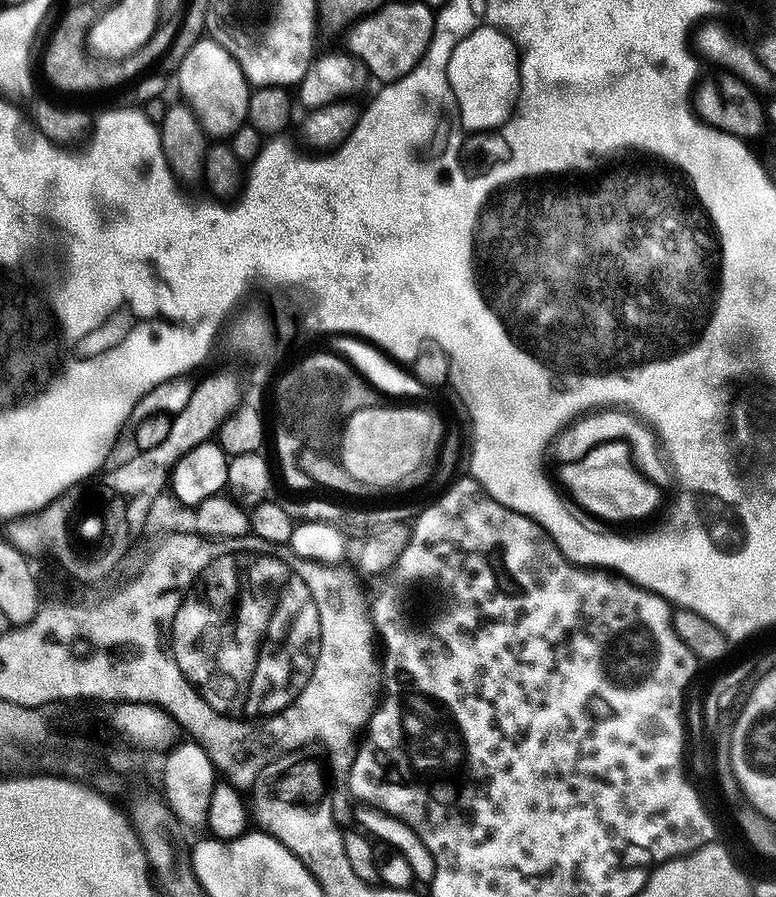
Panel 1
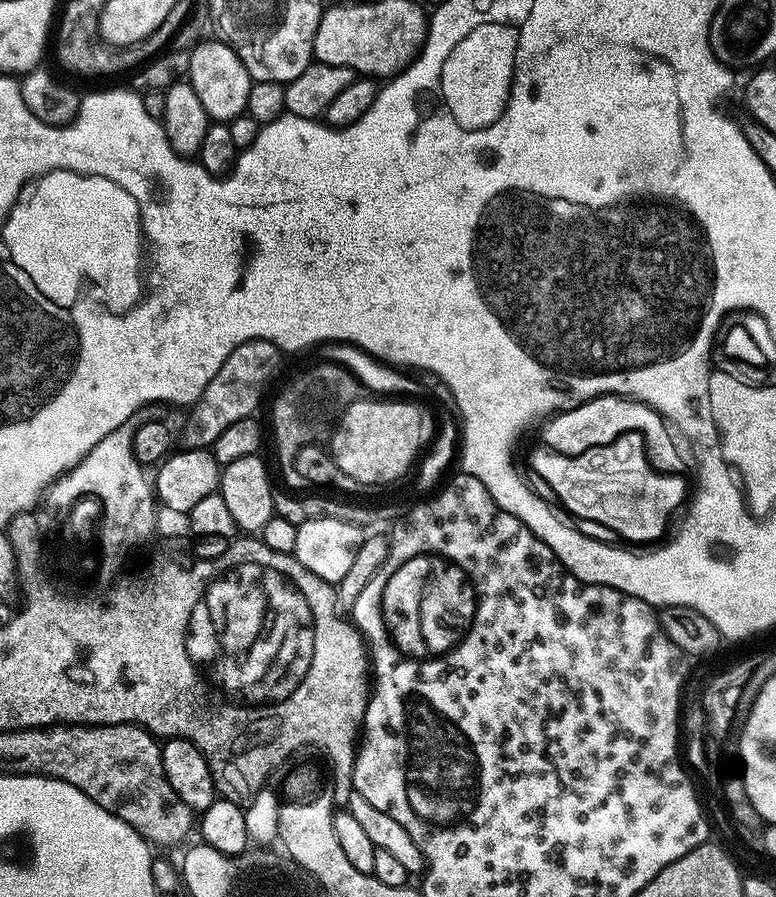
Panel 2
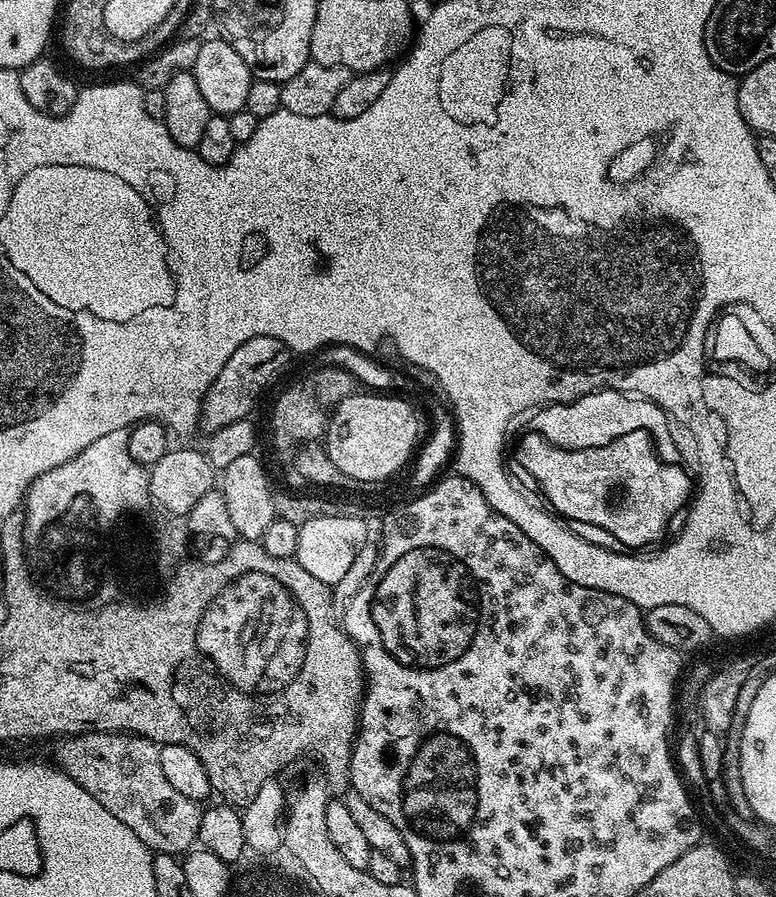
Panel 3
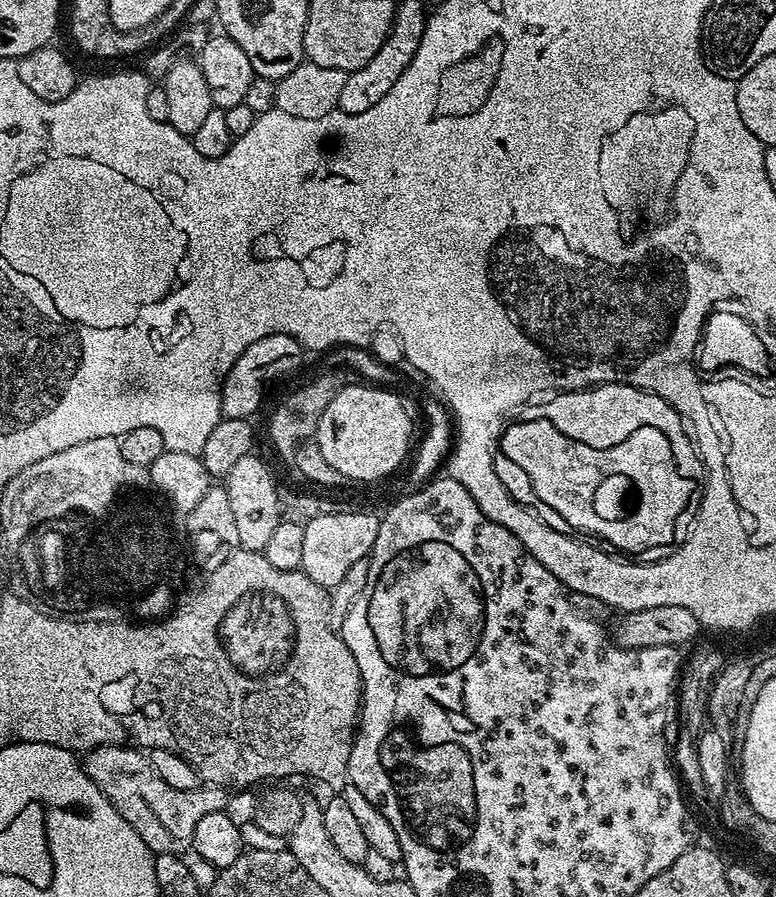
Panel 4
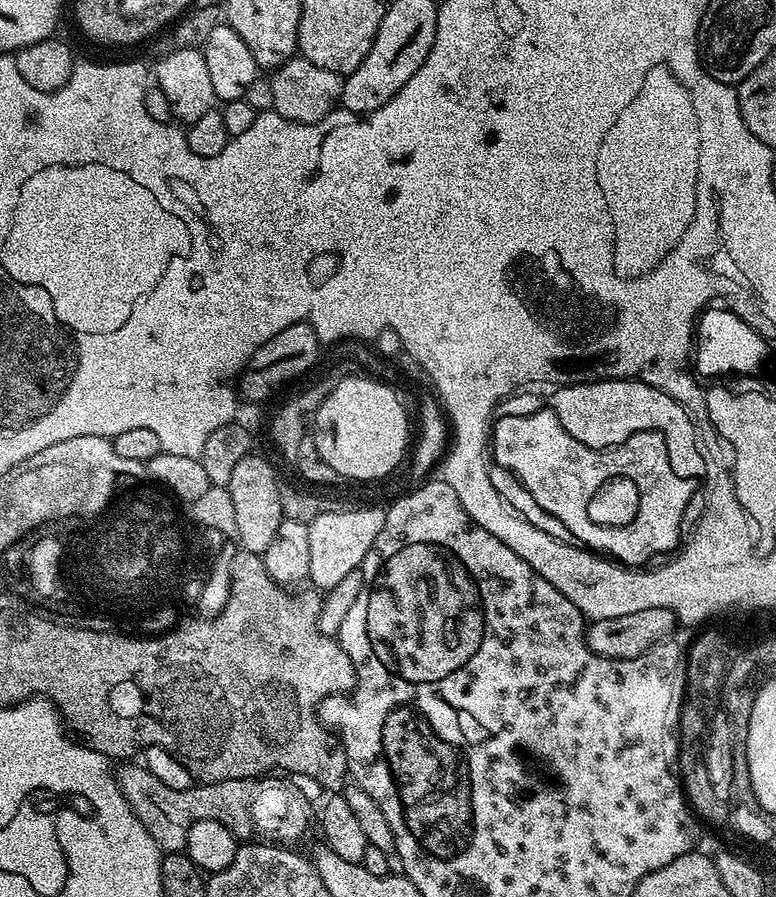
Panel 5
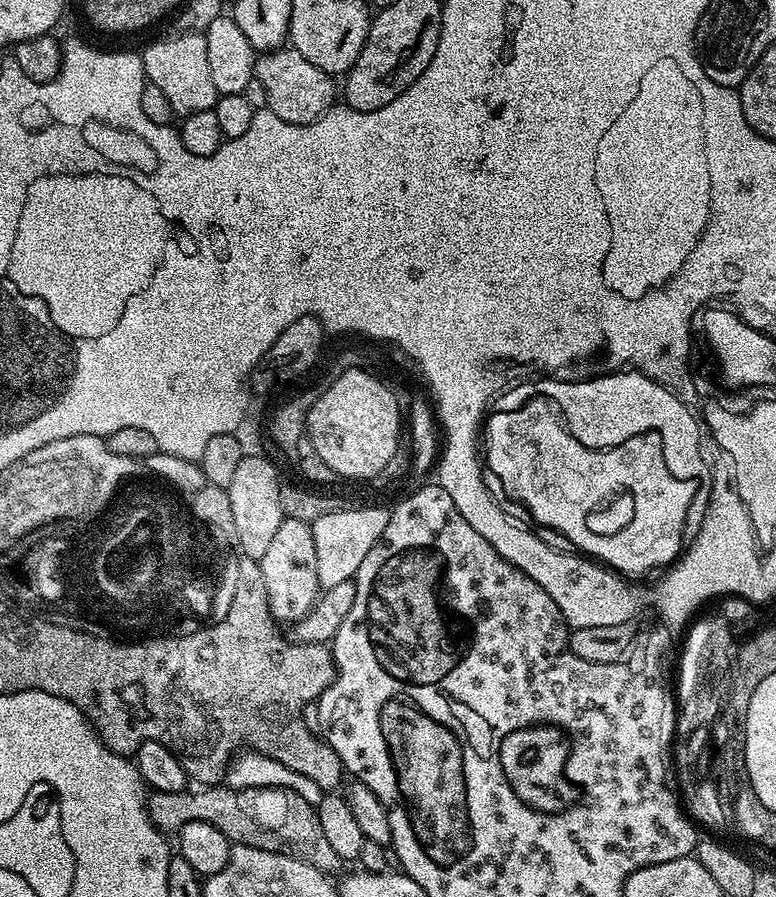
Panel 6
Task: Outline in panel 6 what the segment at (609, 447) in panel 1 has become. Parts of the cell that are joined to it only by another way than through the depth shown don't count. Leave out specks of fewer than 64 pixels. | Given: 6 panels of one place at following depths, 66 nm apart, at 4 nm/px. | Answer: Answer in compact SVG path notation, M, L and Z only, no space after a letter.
M547 398L530 399L525 404L509 412L493 411L487 417L486 423L482 428L482 456L486 461L487 471L489 468L500 479L501 486L514 499L521 500L524 503L525 510L542 527L553 528L554 531L561 532L573 544L569 544L573 549L595 558L599 563L628 578L640 578L643 572L652 572L655 568L660 567L660 569L663 569L665 566L671 565L679 557L682 551L682 545L685 543L684 523L688 520L688 511L691 510L692 503L696 500L696 495L702 490L702 484L697 478L676 477L675 473L672 472L668 451L666 450L666 442L660 437L660 433L643 432L640 435L631 435L628 440L613 448L587 448L586 446L582 446L582 442L578 442L568 433L568 427L564 425L560 413L556 411L552 401Z

